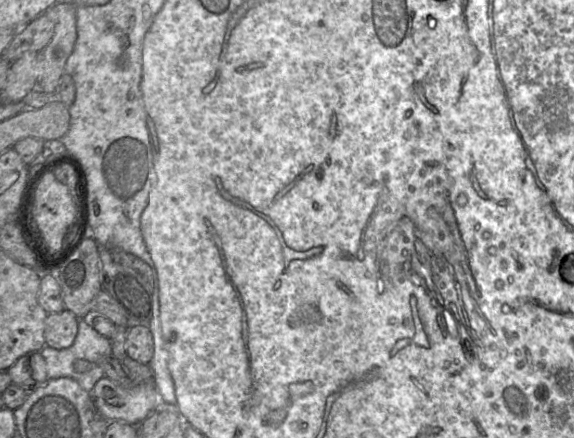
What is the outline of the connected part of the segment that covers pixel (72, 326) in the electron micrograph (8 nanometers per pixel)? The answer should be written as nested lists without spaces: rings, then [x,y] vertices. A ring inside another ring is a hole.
[[[68,309],[48,313],[44,331],[46,346],[54,349],[69,348],[78,333],[78,320],[79,318]]]

